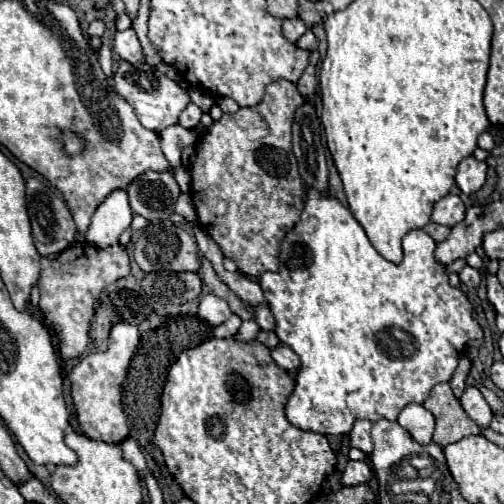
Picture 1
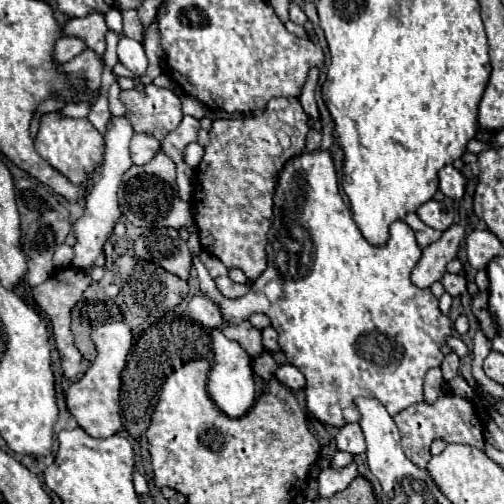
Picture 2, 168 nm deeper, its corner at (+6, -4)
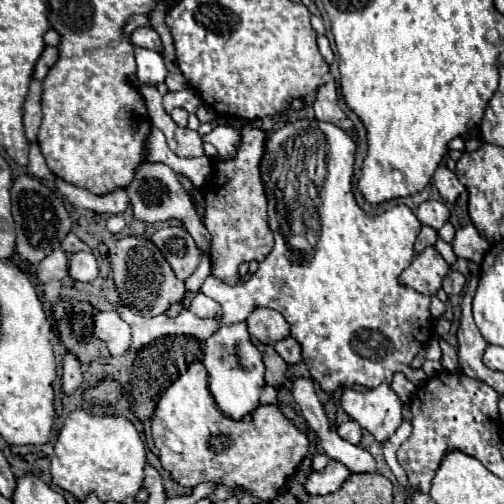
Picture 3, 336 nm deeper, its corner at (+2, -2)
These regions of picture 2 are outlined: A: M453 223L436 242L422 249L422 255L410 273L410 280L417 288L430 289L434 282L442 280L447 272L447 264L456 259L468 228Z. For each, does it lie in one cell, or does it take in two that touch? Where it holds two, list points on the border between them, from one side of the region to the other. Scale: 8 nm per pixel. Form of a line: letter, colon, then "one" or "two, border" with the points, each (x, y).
A: one

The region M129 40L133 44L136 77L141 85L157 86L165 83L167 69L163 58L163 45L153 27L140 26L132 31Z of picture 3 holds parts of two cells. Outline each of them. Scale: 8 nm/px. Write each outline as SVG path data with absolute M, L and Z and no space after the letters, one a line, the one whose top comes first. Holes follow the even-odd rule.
M140 26L136 28L136 30L132 31L132 35L129 35L129 40L135 46L163 53L162 41L153 27Z
M133 45L133 54L136 63L135 75L141 85L155 87L160 83L165 83L167 69L163 53Z

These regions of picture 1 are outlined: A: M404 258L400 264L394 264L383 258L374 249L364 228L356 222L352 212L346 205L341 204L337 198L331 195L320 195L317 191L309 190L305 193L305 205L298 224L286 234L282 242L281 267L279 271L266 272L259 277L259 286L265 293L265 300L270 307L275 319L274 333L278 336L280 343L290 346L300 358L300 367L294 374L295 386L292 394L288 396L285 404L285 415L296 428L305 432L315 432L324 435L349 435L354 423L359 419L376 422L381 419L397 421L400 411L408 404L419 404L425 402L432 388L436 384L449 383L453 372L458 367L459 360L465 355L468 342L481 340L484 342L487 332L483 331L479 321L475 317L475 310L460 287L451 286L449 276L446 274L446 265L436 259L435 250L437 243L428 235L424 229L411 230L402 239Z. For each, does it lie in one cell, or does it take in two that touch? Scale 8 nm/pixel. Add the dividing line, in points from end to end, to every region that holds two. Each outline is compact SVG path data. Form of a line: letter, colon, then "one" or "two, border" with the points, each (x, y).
A: one

